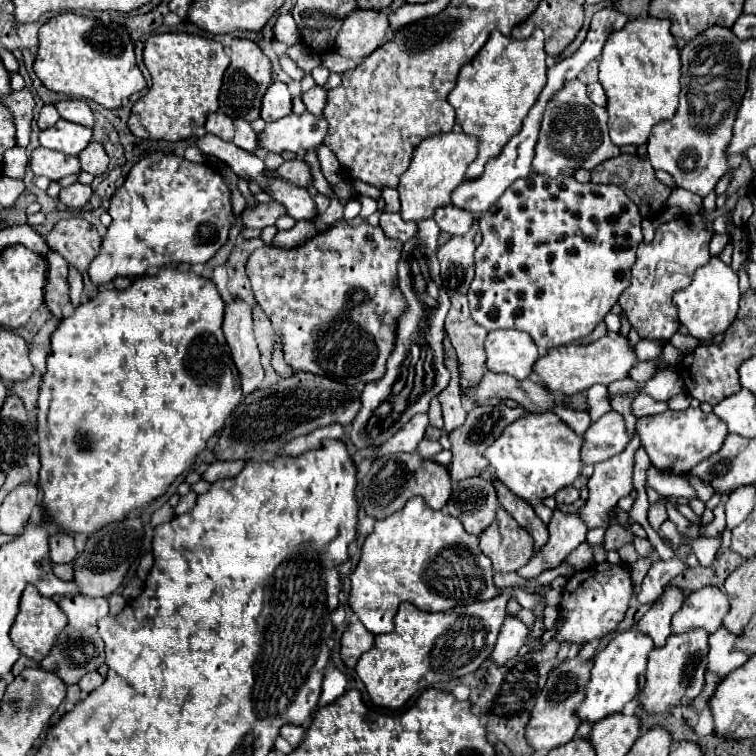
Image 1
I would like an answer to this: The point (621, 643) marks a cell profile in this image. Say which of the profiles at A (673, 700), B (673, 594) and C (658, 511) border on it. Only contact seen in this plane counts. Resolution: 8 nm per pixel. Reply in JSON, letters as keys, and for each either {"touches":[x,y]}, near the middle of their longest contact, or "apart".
{"A":{"touches":[647,660]},"B":{"touches":[646,634]},"C":"apart"}

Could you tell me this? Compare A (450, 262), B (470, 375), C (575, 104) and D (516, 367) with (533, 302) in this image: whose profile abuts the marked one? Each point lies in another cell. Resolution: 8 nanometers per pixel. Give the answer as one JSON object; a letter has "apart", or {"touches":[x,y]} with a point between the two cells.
{"A":{"touches":[474,269]},"B":{"touches":[472,315]},"C":{"touches":[551,176]},"D":{"touches":[521,331]}}

